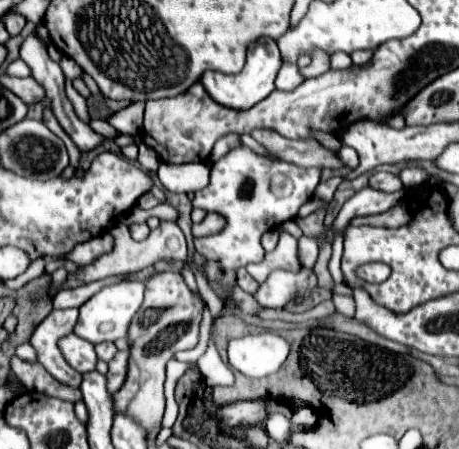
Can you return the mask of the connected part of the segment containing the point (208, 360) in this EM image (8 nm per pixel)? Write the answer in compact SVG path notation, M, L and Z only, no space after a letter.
M209 341L209 347L205 351L205 355L197 361L201 373L203 373L203 379L209 387L215 387L215 385L233 385L233 371L221 361L213 341Z

